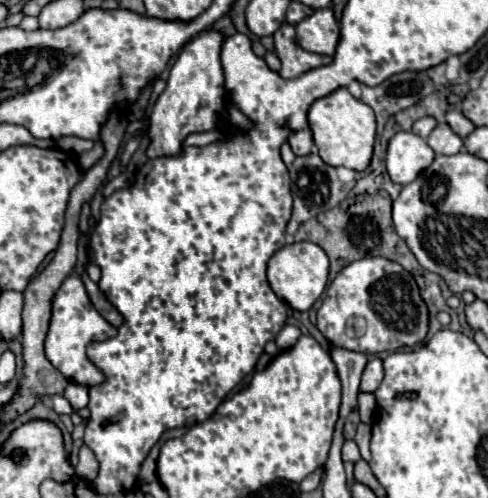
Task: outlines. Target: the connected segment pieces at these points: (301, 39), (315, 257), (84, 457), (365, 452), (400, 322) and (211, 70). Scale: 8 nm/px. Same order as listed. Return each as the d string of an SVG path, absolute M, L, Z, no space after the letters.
M330 7L316 9L310 17L306 17L296 25L298 45L312 53L332 55L336 49L338 37L340 37L340 27Z
M312 241L284 245L268 261L268 283L272 291L296 311L308 311L322 295L329 274L329 258L324 249Z
M82 445L80 447L80 453L78 453L78 465L76 465L76 475L84 481L94 481L98 473L98 461L94 457L94 453L88 449L88 445Z
M360 423L354 441L358 443L360 453L362 453L362 459L366 459L366 461L370 459L370 437L372 437L372 427L366 425L366 423Z
M364 257L346 265L330 283L316 319L330 345L366 355L420 345L426 341L428 325L428 305L414 277L400 263L384 257Z
M204 31L186 43L170 69L170 77L166 89L156 99L150 117L148 117L148 139L150 145L146 155L150 159L156 157L174 157L182 153L182 143L192 133L202 133L214 129L218 119L218 111L224 105L224 77L220 65L220 45L222 35L216 31Z

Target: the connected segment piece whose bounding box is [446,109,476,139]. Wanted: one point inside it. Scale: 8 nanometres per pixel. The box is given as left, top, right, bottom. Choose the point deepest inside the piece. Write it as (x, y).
(456, 120)

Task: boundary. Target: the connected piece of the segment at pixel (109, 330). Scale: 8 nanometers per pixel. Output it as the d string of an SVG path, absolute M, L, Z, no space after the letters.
M78 275L66 277L66 281L60 285L52 301L52 319L50 319L50 331L46 337L48 361L72 383L78 383L84 387L100 385L106 381L106 377L96 365L92 365L92 361L88 361L86 347L90 341L104 341L114 337L116 333L118 333L116 327L112 327L90 303L82 279Z

